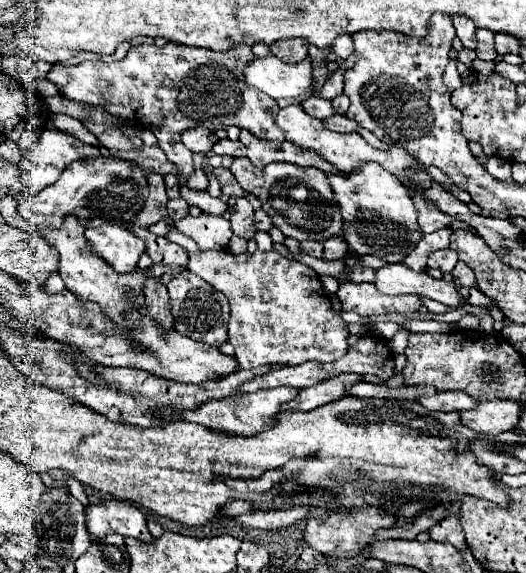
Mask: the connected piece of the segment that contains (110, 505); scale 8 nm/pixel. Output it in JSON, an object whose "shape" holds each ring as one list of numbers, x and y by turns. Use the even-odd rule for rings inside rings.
{"shape":[[102,501,86,507,86,527,92,537,102,537,110,533,120,533,124,537,134,537,140,541,152,541,146,527,144,513,128,501]]}

